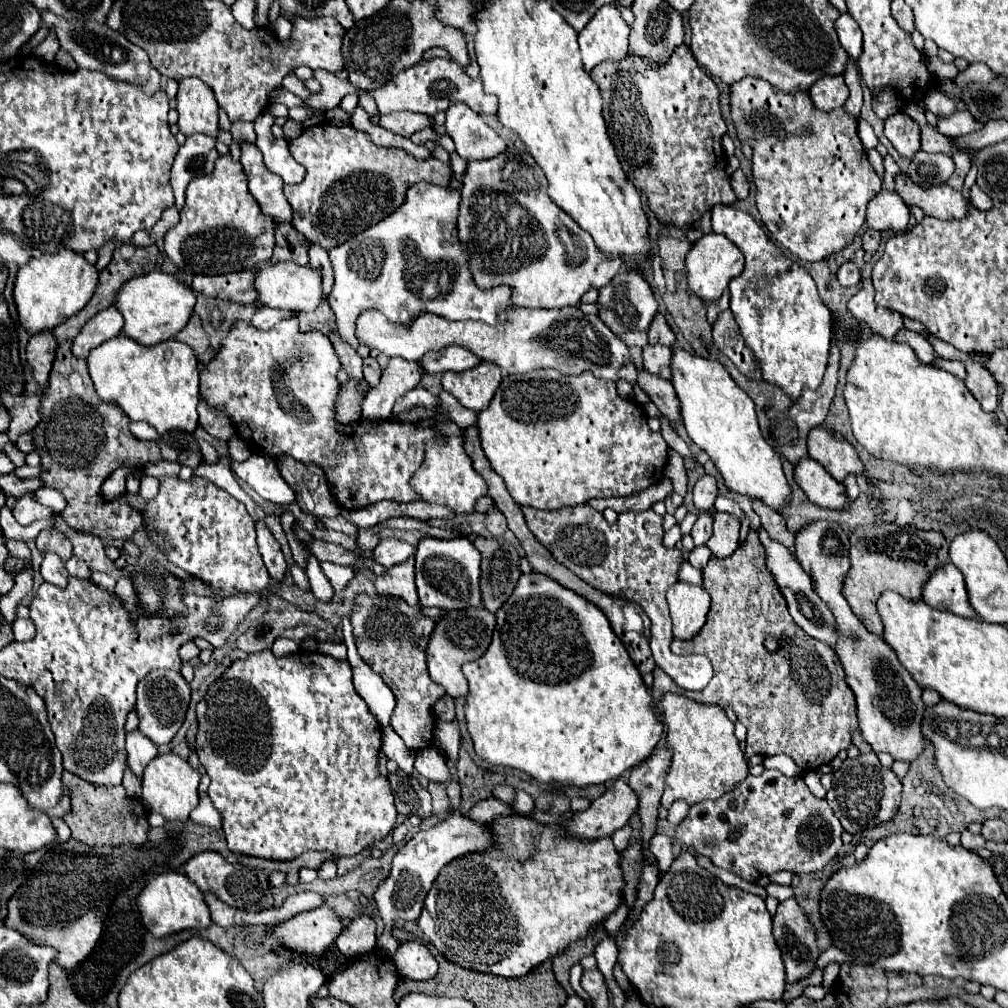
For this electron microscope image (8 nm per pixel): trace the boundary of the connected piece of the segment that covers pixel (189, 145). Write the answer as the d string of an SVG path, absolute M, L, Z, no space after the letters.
M206 135L186 137L184 145L180 145L180 151L172 165L172 179L170 179L178 211L184 207L184 191L188 183L194 177L208 175L214 169L216 157L218 157L216 141L206 139Z

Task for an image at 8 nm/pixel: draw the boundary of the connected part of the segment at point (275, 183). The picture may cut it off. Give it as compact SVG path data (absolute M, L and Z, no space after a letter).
M252 143L242 145L240 163L248 177L248 189L258 201L264 215L272 217L274 225L292 223L292 209L282 191L284 183L282 179L278 179L278 175L266 171L266 165L262 163L262 153Z

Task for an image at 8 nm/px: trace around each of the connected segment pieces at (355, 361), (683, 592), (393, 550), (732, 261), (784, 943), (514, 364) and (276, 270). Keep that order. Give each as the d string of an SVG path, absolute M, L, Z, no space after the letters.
M330 333L330 341L332 341L332 345L334 345L334 349L336 349L338 357L340 357L342 369L346 371L348 379L360 383L364 379L364 375L362 375L362 359L356 353L356 349L352 349L348 343L344 343L338 333Z
M674 583L666 593L672 617L672 633L676 639L692 639L702 625L710 609L710 595L700 585Z
M382 539L376 549L374 549L374 559L384 565L384 567L394 567L398 563L408 561L408 557L412 557L416 553L416 549L406 543L406 541L398 541L398 539Z
M708 233L702 239L698 239L688 257L686 257L686 279L688 279L688 293L694 297L700 297L706 303L718 301L722 293L728 289L730 281L740 275L744 269L744 255L742 251L724 235Z
M794 897L778 905L774 915L774 937L782 951L788 983L808 977L818 959L816 935Z
M514 307L500 327L486 327L478 321L448 321L440 315L422 313L410 325L396 325L380 311L362 311L356 319L356 337L370 349L388 357L418 361L426 351L440 351L448 345L462 345L476 357L496 363L504 373L528 373L536 369L558 369L564 375L592 371L606 381L626 379L636 383L636 367L628 347L596 315L584 315L578 307L564 309L520 309Z
M266 263L258 269L256 275L256 289L260 293L258 303L268 305L268 307L276 307L276 309L288 309L288 311L314 311L318 309L318 305L324 299L324 291L322 291L322 273L310 265L302 267L296 263L276 263L266 267Z

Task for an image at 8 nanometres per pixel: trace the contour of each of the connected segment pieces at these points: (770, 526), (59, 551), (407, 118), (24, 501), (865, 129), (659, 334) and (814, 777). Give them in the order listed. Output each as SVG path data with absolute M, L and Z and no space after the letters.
M752 499L752 507L754 507L754 511L758 513L758 517L760 517L760 521L762 521L762 527L768 531L768 535L770 535L774 541L784 543L784 545L794 553L794 535L786 531L786 525L784 525L784 519L780 517L780 513L776 513L774 509L770 509L768 505L764 505L764 503L758 501L758 499Z
M44 529L36 537L36 547L40 553L56 553L62 561L68 561L72 557L72 543L70 539L60 533L58 529Z
M398 113L398 115L380 115L380 125L388 131L394 131L402 137L410 137L416 131L430 127L430 117L418 113Z
M26 493L24 497L20 497L16 507L14 507L14 517L20 525L30 525L30 523L40 521L40 519L50 519L52 515L54 515L52 509L36 503L32 493Z
M860 119L860 121L858 121L858 135L860 135L860 139L862 139L862 143L864 143L864 149L866 149L866 151L868 151L868 149L874 149L874 147L878 145L878 139L876 139L876 135L874 135L872 127L870 127L864 119Z
M658 313L658 315L654 317L654 321L652 321L650 329L648 329L648 343L650 343L650 345L660 343L660 345L672 347L672 345L674 345L674 341L676 341L674 331L670 329L670 325L668 325L666 317Z
M818 771L804 773L804 781L806 781L808 789L810 789L816 797L826 797L826 789L824 789L822 783L820 783L820 773L818 773Z

